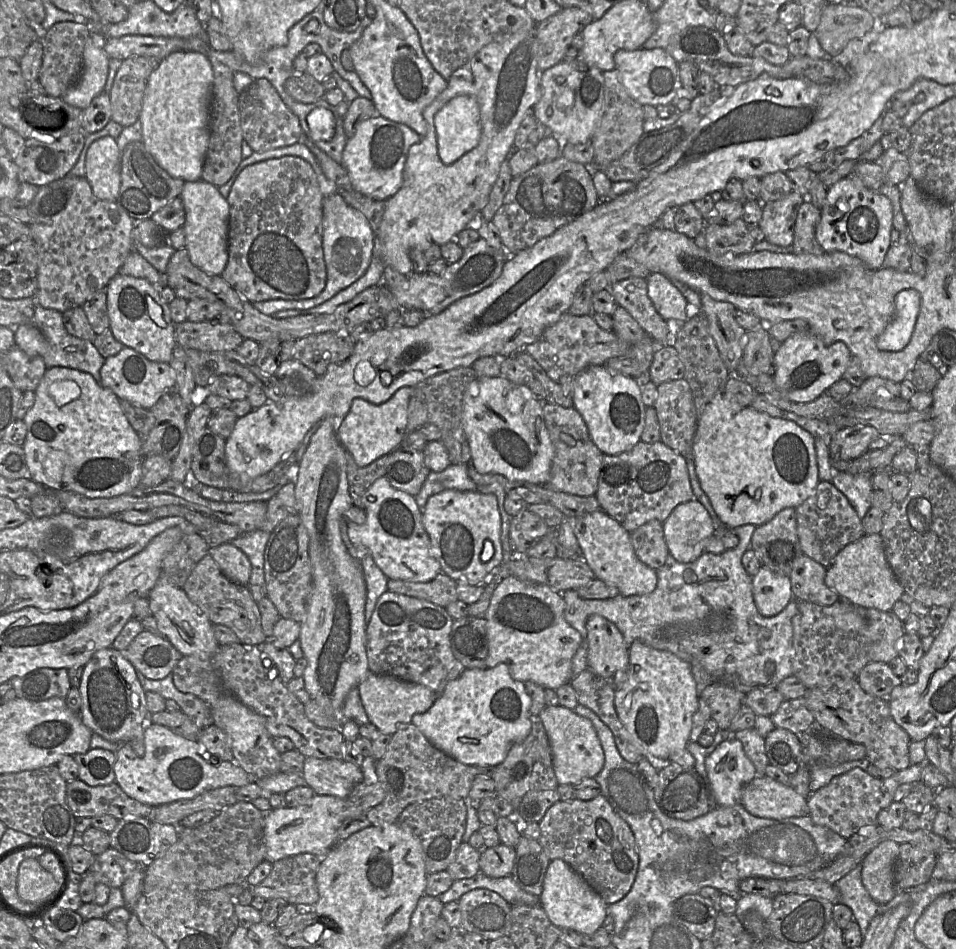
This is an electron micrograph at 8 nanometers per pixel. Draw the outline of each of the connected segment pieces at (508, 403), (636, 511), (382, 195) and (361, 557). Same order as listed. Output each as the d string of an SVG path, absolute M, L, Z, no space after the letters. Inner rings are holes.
M501 377L476 379L471 382L463 395L462 425L467 437L471 463L480 474L500 474L511 481L524 481L545 485L550 480L554 447L545 425L542 403L529 387L515 384Z
M640 441L631 450L621 454L603 454L595 497L600 508L630 533L651 520L664 522L676 506L695 498L685 457L661 441Z
M378 114L362 122L348 139L341 165L357 191L374 200L386 201L401 188L408 150L420 139L421 136L407 125Z
M341 519L340 533L341 538L347 548L349 554L359 562L364 575L366 584L366 603L365 603L365 621L368 624L375 609L375 604L378 598L388 591L388 578L384 575L381 569L374 562L371 553L365 547L359 547L353 544L347 533L347 526L350 520Z

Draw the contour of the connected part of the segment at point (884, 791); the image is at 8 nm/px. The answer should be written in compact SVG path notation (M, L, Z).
M925 764L910 765L885 780L876 779L861 768L854 768L835 777L818 791L811 793L807 799L809 815L815 824L828 827L848 839L856 834L861 827L877 826L878 814L894 802L893 796L897 788L903 784L922 781L922 771Z

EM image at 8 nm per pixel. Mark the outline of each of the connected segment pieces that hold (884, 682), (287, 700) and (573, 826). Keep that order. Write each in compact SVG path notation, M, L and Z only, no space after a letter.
M881 661L863 667L858 682L867 693L882 699L888 699L893 688L902 684L901 678L893 673L889 664Z
M241 642L219 645L208 661L194 655L182 655L171 673L173 683L180 692L197 696L208 707L215 701L215 691L221 683L242 704L265 718L266 729L273 738L289 738L295 749L306 758L343 760L344 737L340 730L320 728L307 718L304 704L286 688L272 661L265 659L264 666L263 654L258 646Z
M603 794L591 800L559 800L538 824L538 842L549 859L564 860L607 905L620 901L629 893L639 867L635 837L628 823L614 811Z

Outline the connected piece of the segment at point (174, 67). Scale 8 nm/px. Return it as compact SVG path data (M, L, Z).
M196 51L173 52L149 76L140 113L142 141L170 176L184 182L201 180L209 138L209 105L213 69L208 57Z

